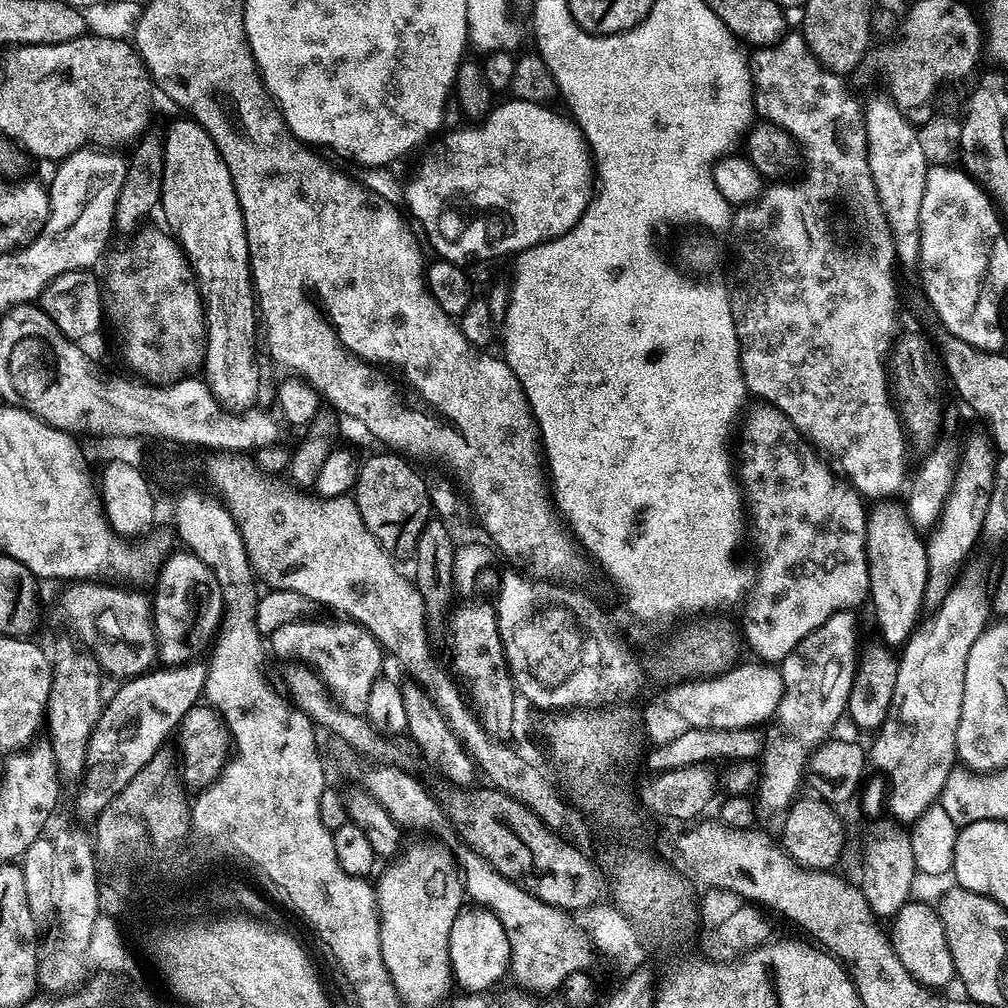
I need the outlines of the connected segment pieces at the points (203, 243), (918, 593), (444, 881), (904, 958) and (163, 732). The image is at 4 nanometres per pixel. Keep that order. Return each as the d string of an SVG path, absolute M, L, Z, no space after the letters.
M183 118L176 120L168 128L168 133L163 133L164 144L164 173L162 174L162 190L159 203L159 211L164 211L164 220L170 227L176 228L175 239L178 241L184 257L188 260L188 265L192 267L192 275L196 277L196 287L200 290L200 299L204 301L204 323L206 325L206 343L202 348L202 360L204 356L203 379L206 381L216 399L225 407L231 408L251 408L257 403L256 391L260 388L260 368L256 365L256 348L258 344L258 309L256 307L256 289L252 286L252 271L250 270L250 258L248 257L248 243L246 242L246 226L242 222L242 210L238 202L238 194L234 190L234 182L230 178L230 170L226 162L222 162L222 154L218 154L218 146L206 134L206 130L196 120Z
M886 502L879 505L878 510L868 512L868 577L870 578L870 586L868 587L868 594L870 597L870 604L876 607L876 624L880 627L880 636L885 645L893 646L892 644L897 644L897 646L903 646L907 644L908 640L912 637L912 632L915 631L917 624L921 623L922 616L920 616L920 611L926 608L924 602L924 595L926 594L926 578L928 577L928 549L926 547L925 541L923 539L919 540L919 536L915 528L909 522L907 511L903 507L892 506L892 503Z
M428 848L405 851L399 859L388 864L389 868L380 876L380 884L375 885L376 904L380 908L382 962L386 962L386 970L390 970L401 1001L408 1003L409 1000L412 1004L436 1000L450 985L450 926L466 900L461 873L432 868L435 864L436 856Z
M916 898L909 899L891 919L890 939L896 956L910 970L910 974L920 985L933 990L944 990L948 983L953 983L956 975L954 958L950 956L950 946L946 942L946 930L940 921L940 913L935 907Z
M200 658L172 667L160 666L155 670L146 671L140 676L134 676L130 680L123 681L119 685L120 689L113 696L107 697L104 707L100 710L98 722L88 739L82 777L85 788L84 793L80 796L82 815L89 816L89 818L95 817L139 771L157 759L158 753L156 751L159 750L164 739L171 731L173 733L179 727L180 720L186 718L186 714L191 708L195 708L201 703L207 673L208 665Z

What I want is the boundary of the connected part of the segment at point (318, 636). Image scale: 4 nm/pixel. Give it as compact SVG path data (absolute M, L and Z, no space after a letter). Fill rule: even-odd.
M299 618L278 626L270 637L273 650L280 656L288 656L284 658L299 658L315 668L341 708L350 710L350 714L364 715L370 690L374 690L374 682L381 679L380 667L386 661L379 642L361 624L347 618L306 619Z

